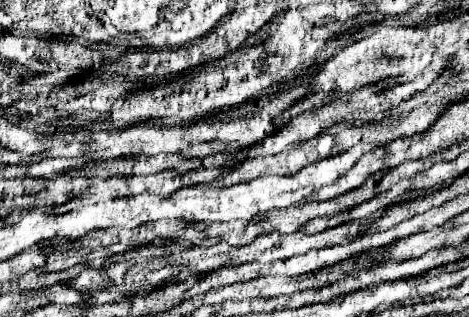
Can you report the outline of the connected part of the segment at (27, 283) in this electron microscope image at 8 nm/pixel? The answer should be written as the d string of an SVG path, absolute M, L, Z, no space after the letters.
M36 269L29 271L27 274L22 276L20 280L20 290L34 290L42 288L40 277L47 275L48 273L43 269Z

